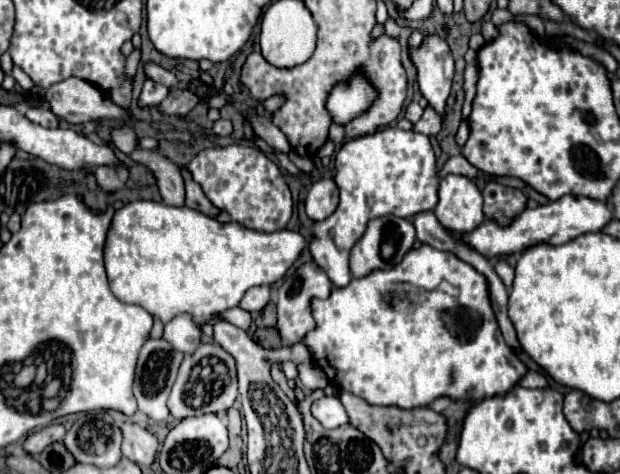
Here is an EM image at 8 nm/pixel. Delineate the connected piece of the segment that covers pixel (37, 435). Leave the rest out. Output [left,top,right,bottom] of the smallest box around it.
[22,424,66,454]

